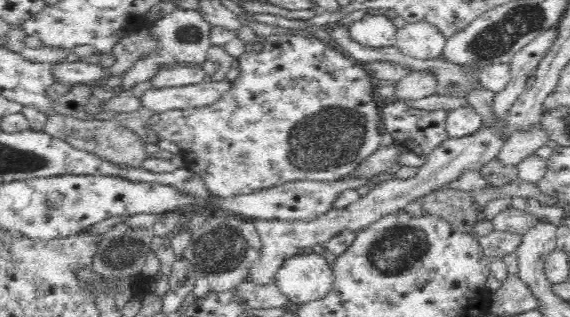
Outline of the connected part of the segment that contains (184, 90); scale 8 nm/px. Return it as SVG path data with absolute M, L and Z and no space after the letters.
M228 79L203 80L193 85L151 88L140 98L143 106L157 113L163 110L206 106L219 101L223 97L223 93L231 89L231 83L232 81Z

